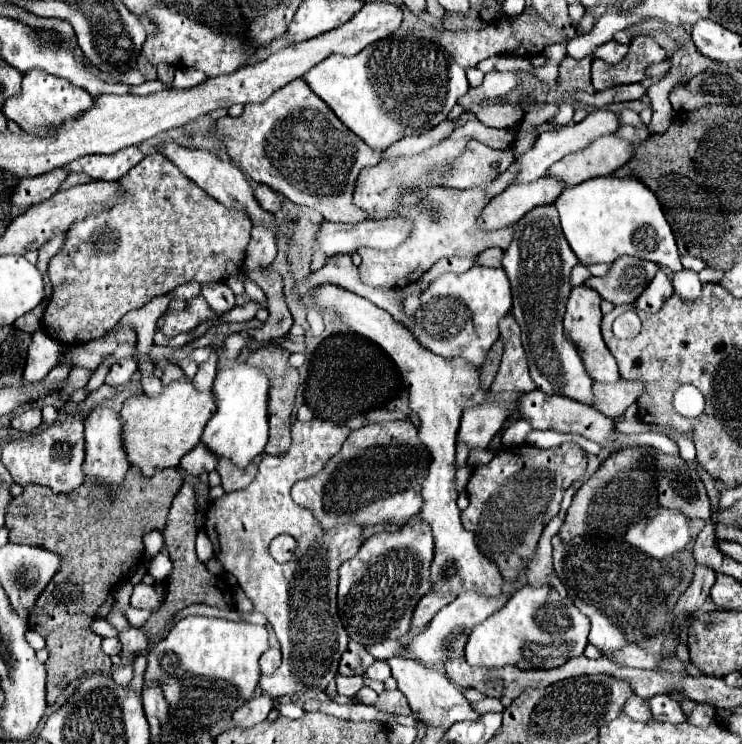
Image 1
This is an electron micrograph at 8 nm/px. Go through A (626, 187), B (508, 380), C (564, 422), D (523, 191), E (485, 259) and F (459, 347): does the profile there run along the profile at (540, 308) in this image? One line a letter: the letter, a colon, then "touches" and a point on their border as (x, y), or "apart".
A: touches (564, 234)
B: touches (524, 348)
C: touches (564, 395)
D: touches (531, 209)
E: touches (501, 258)
F: touches (510, 286)

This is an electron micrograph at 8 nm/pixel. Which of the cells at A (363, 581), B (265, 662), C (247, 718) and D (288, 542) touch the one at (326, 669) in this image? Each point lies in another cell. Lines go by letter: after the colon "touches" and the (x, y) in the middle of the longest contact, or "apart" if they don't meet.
A: touches (337, 591)
B: touches (278, 666)
C: touches (269, 695)
D: touches (292, 554)

